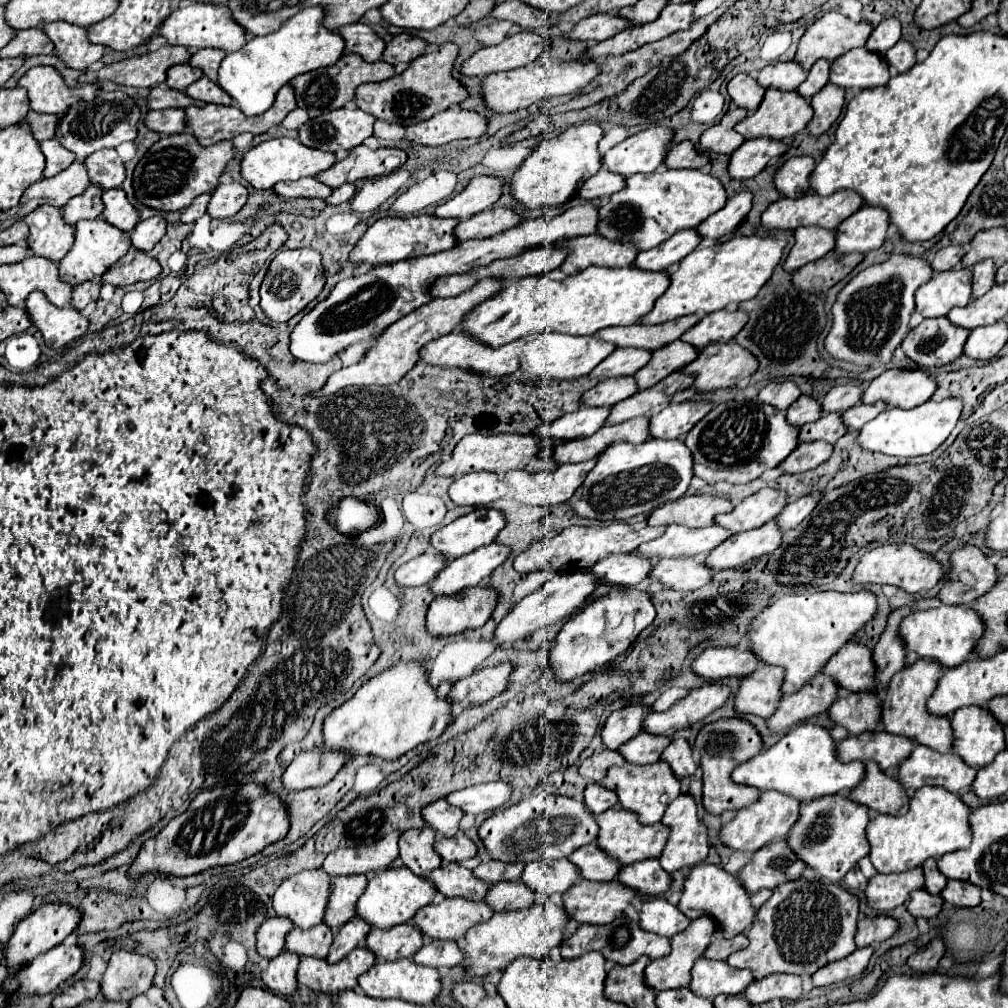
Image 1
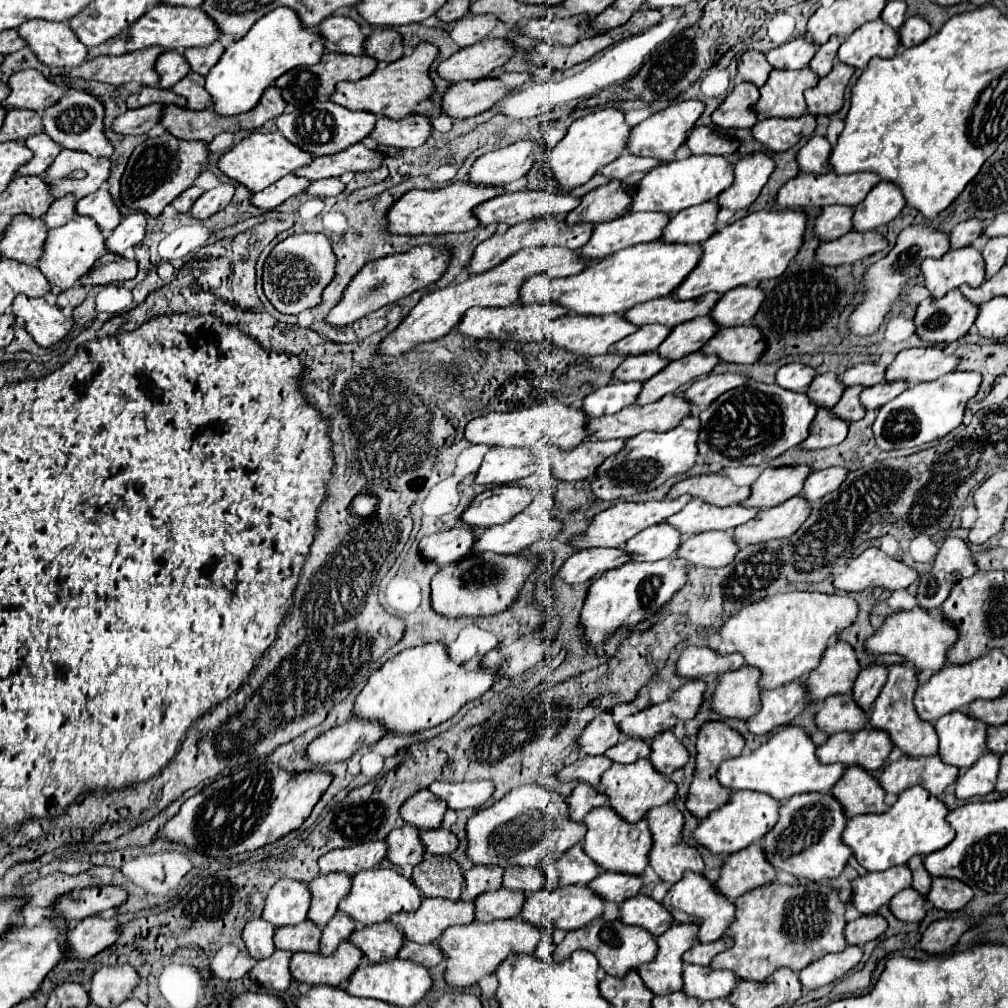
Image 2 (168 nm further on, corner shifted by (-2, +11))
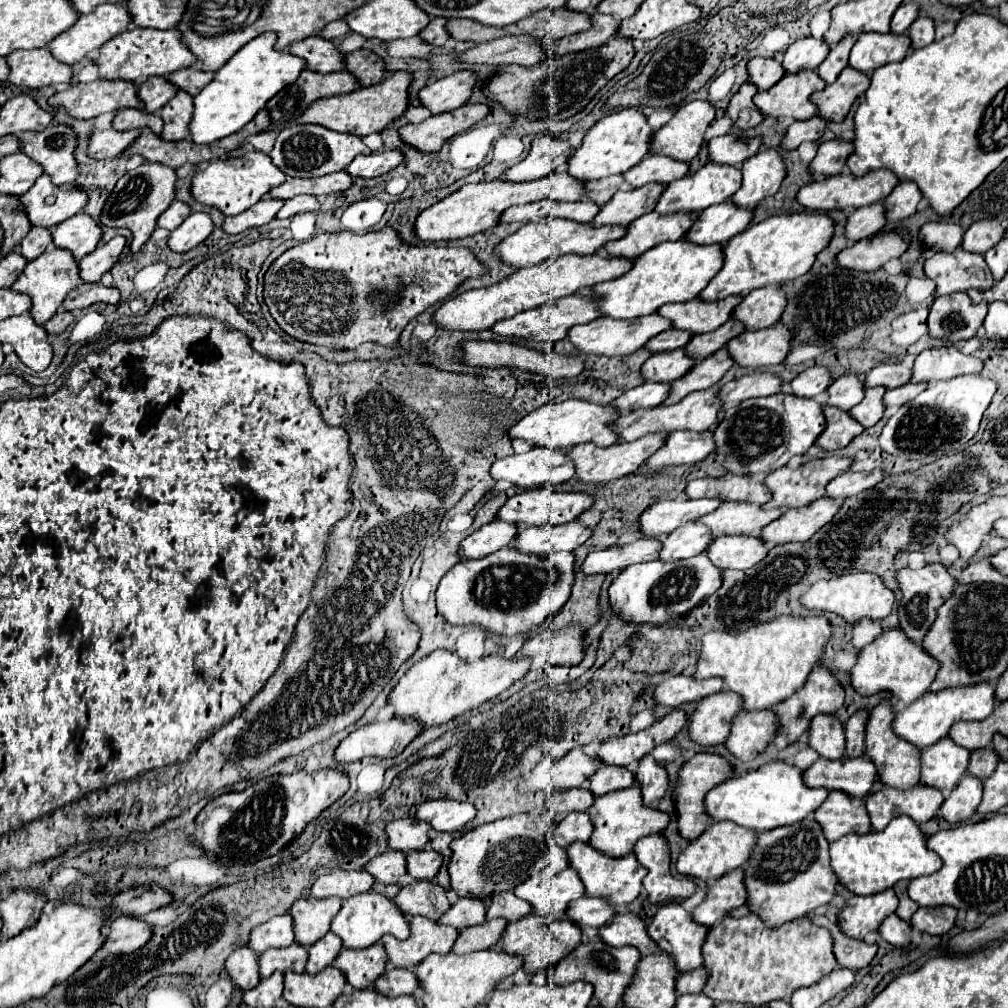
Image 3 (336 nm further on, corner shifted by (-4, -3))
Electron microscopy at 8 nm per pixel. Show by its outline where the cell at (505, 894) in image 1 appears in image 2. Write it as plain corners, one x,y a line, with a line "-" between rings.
498,888
496,892
486,892
486,894
476,898
474,920
494,922
494,920
516,918
516,916
520,916
522,904
524,904
524,894
522,892
512,892
512,890

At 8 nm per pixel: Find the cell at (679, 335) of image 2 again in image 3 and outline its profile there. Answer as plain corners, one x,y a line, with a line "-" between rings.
730,318
726,324
722,324
720,328
708,332
708,334
696,334
690,338
690,342
684,346
686,354
694,360
706,358
710,354
714,354
716,350
720,350
728,340
732,340
734,336
738,336
740,332
744,332
742,324
736,322
734,318

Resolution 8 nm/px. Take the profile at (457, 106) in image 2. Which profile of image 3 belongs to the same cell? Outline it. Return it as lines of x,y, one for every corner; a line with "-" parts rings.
464,104
452,112
442,112
426,118
420,124
406,124
400,128
404,142
416,146
422,152
438,152
446,140
466,132
478,120
490,114
488,104

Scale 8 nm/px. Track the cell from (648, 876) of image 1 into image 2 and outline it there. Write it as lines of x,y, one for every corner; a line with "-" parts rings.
602,872
588,886
590,886
590,890
594,890
594,894
598,894
600,898
606,898
606,902
622,904
626,898
632,898
640,892
642,878
628,876
628,874

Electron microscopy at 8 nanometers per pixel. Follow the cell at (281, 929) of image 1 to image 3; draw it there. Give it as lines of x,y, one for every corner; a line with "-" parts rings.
240,946
228,956
226,970
238,988
248,990
260,982
258,960
260,960
260,956
250,946

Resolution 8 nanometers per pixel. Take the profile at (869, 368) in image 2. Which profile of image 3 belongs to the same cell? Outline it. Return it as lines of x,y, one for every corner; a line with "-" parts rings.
880,364
866,374
864,388
882,386
882,388
892,390
892,388
906,384
908,376
910,376
910,368
906,368
902,364

